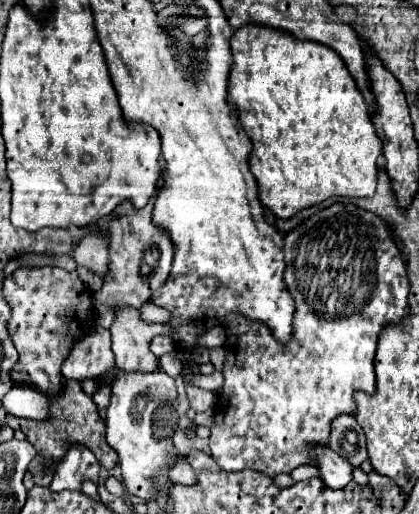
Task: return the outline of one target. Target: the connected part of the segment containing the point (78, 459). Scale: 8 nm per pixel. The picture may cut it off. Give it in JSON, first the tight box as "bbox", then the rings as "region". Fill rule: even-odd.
{"bbox":[51,443,101,491],"region":[[[69,443],[61,461],[55,463],[55,475],[51,481],[51,491],[79,491],[83,481],[99,483],[101,465],[95,455],[77,443]]]}

